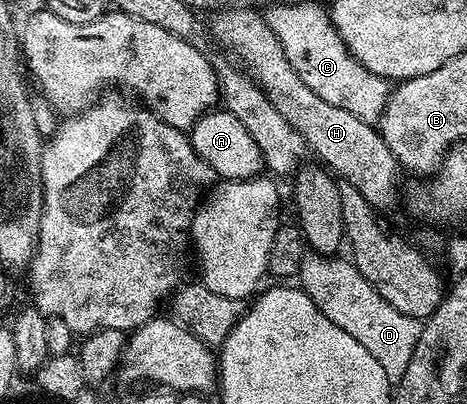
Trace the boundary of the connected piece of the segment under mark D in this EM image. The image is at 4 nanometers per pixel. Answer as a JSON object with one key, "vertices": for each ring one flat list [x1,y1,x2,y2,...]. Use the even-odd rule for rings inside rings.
{"vertices":[[307,252,302,259,297,278,300,288,306,291,323,314,337,327,353,336,361,347,369,351,373,359,380,363,393,383,405,373,415,344,419,339,422,322,402,315,395,307,381,299,381,295,348,258,332,257,326,254]]}

